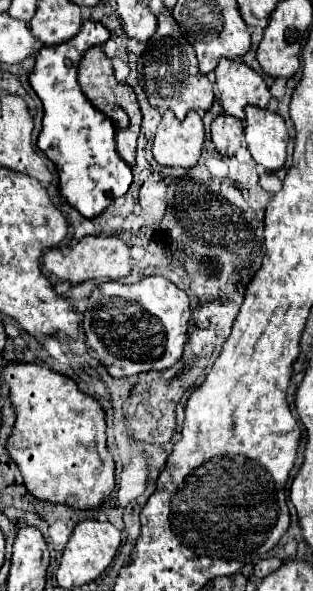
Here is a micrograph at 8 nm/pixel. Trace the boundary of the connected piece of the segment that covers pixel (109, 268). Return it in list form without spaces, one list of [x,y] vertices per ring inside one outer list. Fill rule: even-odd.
[[[85,236],[75,246],[51,248],[43,256],[43,264],[47,272],[51,272],[59,280],[67,280],[73,284],[81,284],[93,278],[109,278],[119,280],[131,274],[131,248],[117,236]]]

